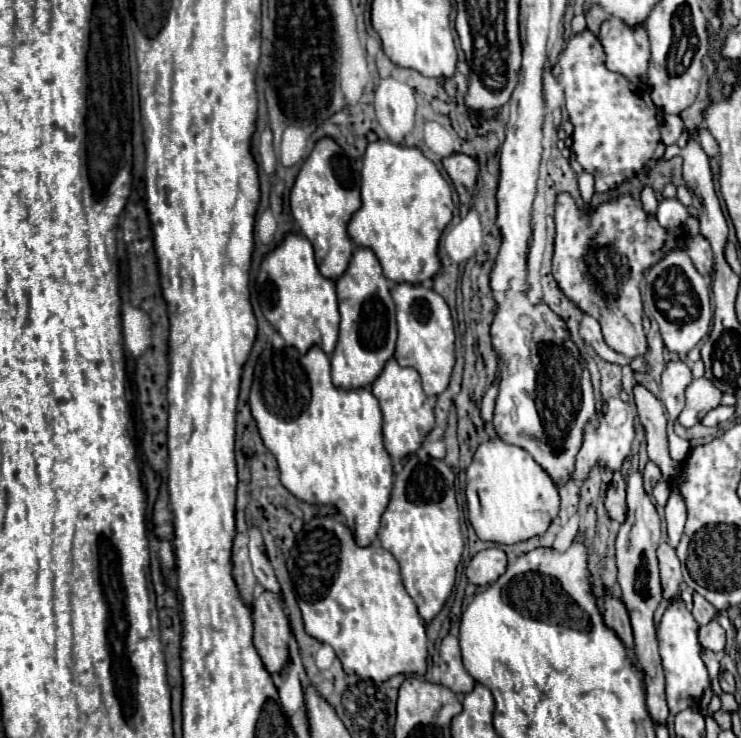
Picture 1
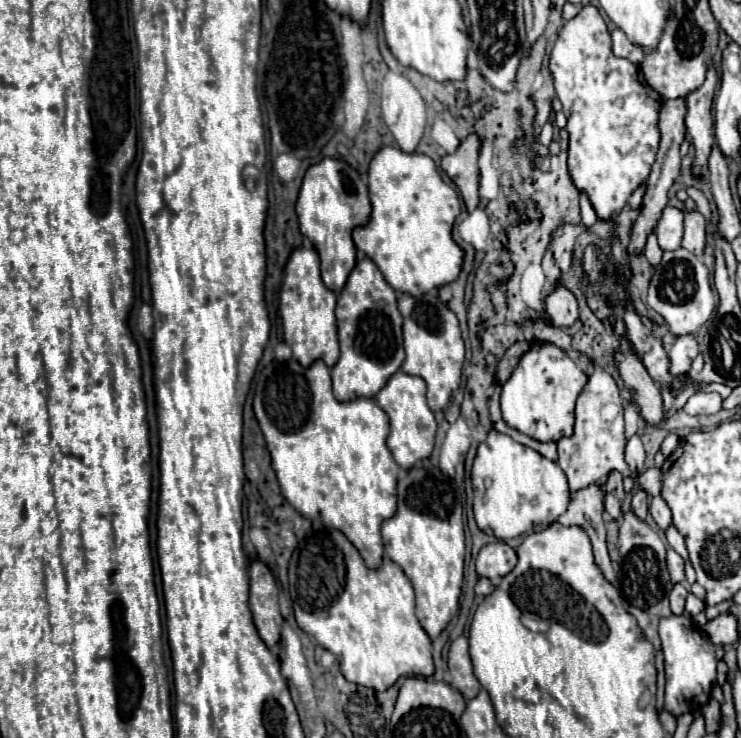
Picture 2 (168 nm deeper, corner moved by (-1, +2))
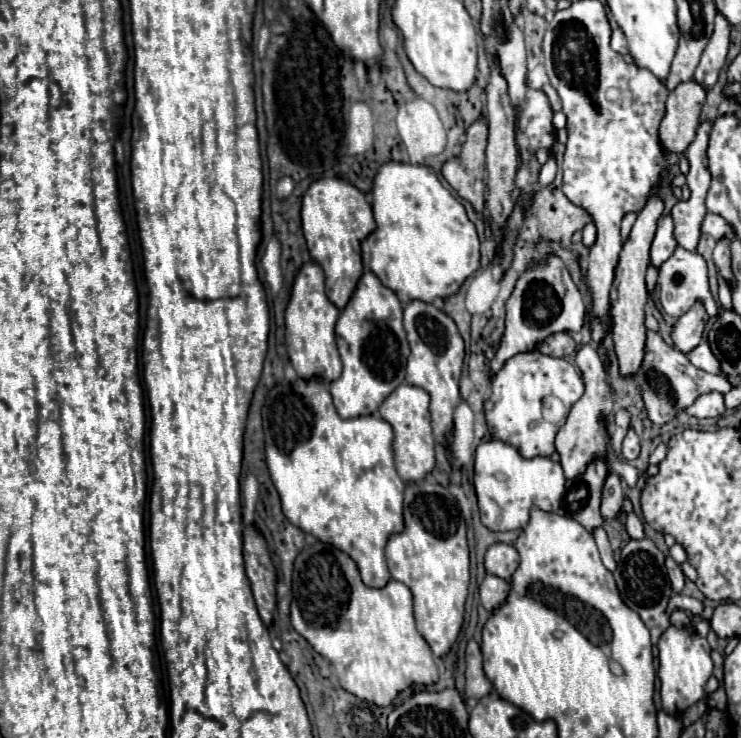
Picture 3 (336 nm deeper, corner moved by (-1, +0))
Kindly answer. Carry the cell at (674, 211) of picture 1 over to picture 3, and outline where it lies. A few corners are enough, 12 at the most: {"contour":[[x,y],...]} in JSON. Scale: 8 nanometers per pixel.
{"contour":[[672,216],[658,222],[650,264],[660,268],[676,248]]}

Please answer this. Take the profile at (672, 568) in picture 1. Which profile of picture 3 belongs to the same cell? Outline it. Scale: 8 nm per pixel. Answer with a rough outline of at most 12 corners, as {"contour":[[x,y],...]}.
{"contour":[[670,556],[666,570],[674,592],[682,592],[686,578]]}

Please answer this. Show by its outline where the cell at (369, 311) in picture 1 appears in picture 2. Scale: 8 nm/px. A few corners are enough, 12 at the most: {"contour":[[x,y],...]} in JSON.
{"contour":[[360,258],[336,304],[338,400],[372,398],[404,360],[396,292]]}

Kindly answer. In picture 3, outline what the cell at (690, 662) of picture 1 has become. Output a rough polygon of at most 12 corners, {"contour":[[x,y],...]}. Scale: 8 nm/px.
{"contour":[[670,626],[658,640],[662,710],[704,698],[710,644]]}

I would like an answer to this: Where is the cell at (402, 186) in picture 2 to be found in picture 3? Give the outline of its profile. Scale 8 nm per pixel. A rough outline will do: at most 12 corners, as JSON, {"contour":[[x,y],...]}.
{"contour":[[386,162],[362,260],[398,296],[456,294],[476,226],[432,168]]}

